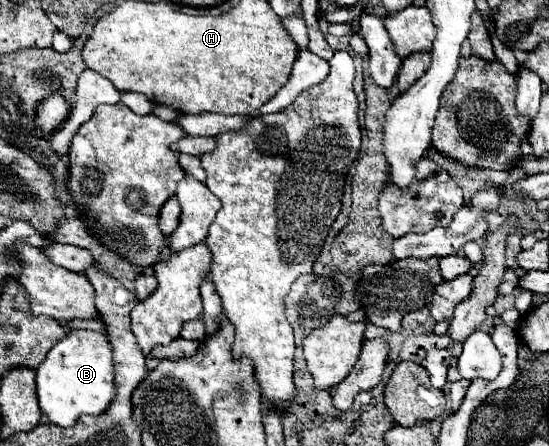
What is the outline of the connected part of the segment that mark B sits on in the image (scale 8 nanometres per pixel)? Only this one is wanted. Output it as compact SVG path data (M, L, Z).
M75 329L57 341L47 353L45 361L35 371L37 401L41 413L59 425L71 427L79 415L99 415L115 399L115 373L113 373L113 351L107 343L105 333Z

